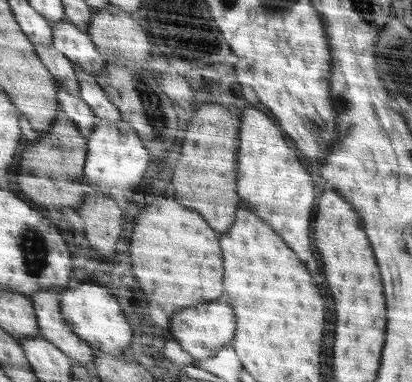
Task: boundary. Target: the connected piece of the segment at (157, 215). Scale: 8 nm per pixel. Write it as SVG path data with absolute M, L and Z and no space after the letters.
M157 201L155 205L147 207L139 217L135 237L133 237L133 261L139 281L143 283L147 295L157 299L169 315L179 313L181 309L193 307L197 303L215 301L223 295L223 253L217 243L217 235L211 227L207 227L203 215L193 209L183 207L177 201Z

